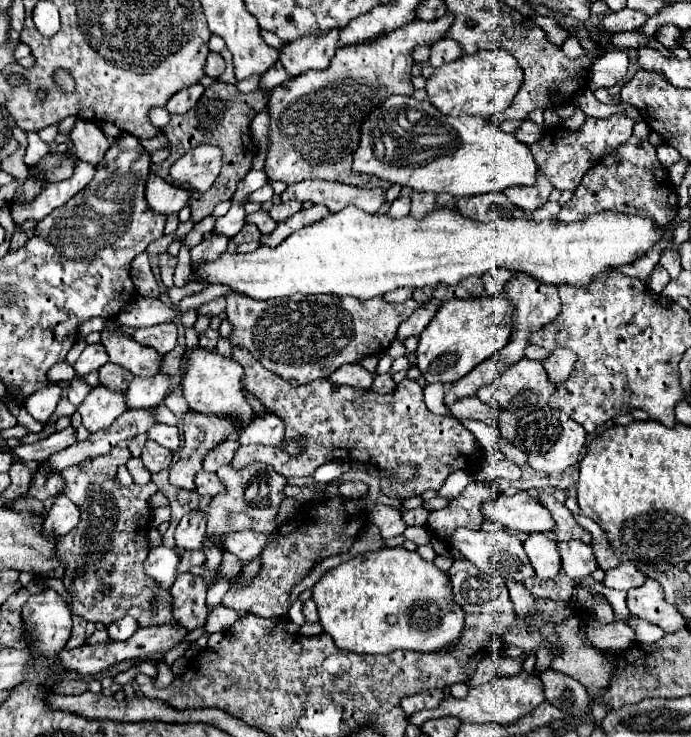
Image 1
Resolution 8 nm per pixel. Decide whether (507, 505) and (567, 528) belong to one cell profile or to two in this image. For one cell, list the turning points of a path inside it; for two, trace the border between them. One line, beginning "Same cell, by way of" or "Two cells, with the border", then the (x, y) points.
Two cells, with the border (538, 496), (539, 503), (542, 503), (552, 513), (552, 516), (555, 520), (555, 528), (551, 531), (550, 534)

